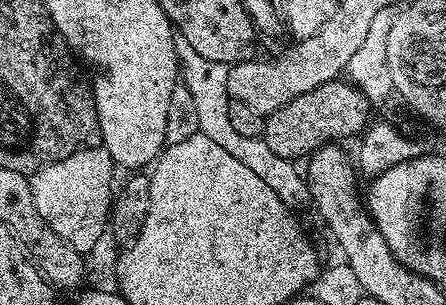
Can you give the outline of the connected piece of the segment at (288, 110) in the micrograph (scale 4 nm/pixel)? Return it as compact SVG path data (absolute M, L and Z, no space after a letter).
M335 80L328 84L320 84L320 88L304 92L304 96L288 100L284 108L276 108L276 112L265 115L266 127L262 130L261 139L268 144L268 148L272 148L272 152L278 158L305 159L327 140L342 140L338 138L361 135L371 121L370 110L372 103L353 82Z

